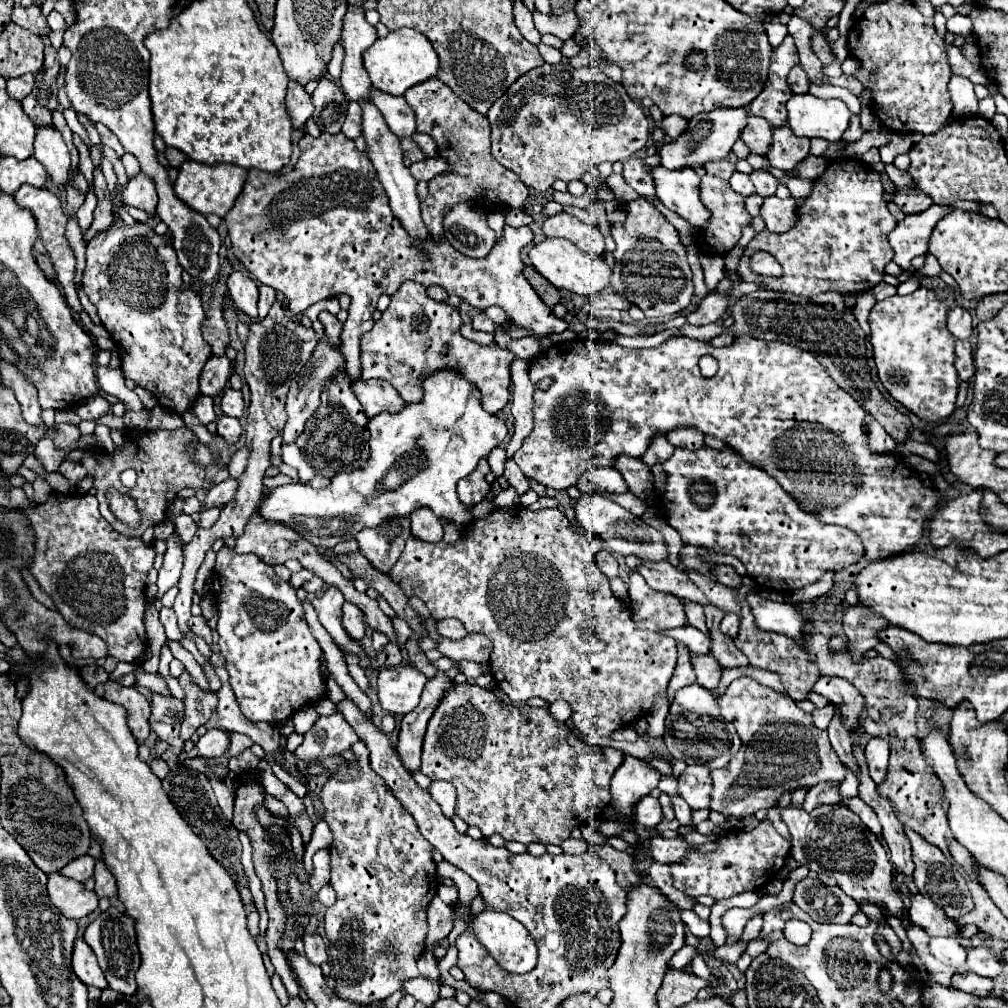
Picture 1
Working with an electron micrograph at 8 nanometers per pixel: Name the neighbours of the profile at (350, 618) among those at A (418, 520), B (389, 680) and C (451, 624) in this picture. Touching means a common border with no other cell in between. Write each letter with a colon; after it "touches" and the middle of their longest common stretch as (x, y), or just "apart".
A: apart
B: apart
C: apart

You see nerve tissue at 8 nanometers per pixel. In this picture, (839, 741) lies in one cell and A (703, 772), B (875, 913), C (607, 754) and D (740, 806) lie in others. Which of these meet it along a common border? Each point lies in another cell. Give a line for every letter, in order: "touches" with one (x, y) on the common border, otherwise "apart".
A: apart
B: apart
C: apart
D: touches (834, 749)

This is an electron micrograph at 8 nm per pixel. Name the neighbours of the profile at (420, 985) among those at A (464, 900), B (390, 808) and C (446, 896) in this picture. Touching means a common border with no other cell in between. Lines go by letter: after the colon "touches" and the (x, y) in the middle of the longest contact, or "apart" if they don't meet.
A: apart
B: touches (408, 978)
C: apart

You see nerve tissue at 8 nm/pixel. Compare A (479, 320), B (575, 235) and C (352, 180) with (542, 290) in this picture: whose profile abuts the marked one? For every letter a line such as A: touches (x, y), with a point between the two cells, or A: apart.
A: apart
B: apart
C: touches (534, 289)

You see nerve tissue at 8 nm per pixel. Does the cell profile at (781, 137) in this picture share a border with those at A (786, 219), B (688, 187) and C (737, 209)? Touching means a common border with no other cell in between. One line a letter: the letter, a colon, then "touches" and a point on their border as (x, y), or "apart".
A: apart
B: apart
C: apart

